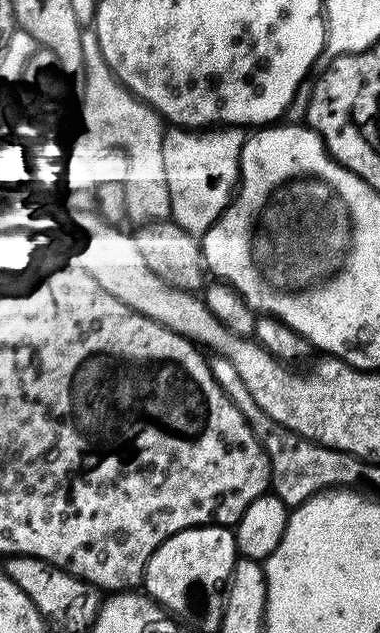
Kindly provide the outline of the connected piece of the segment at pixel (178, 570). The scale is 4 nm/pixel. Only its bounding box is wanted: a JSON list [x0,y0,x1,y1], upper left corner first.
[142,526,238,614]

